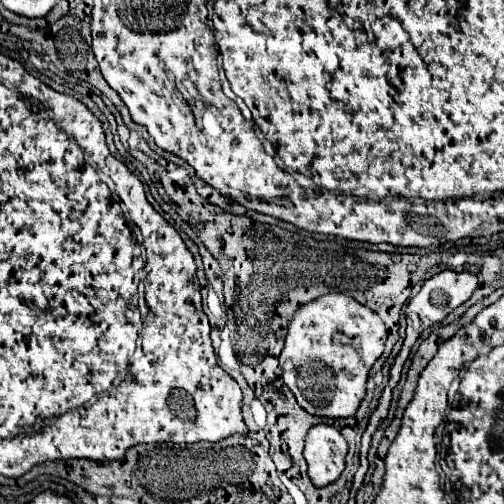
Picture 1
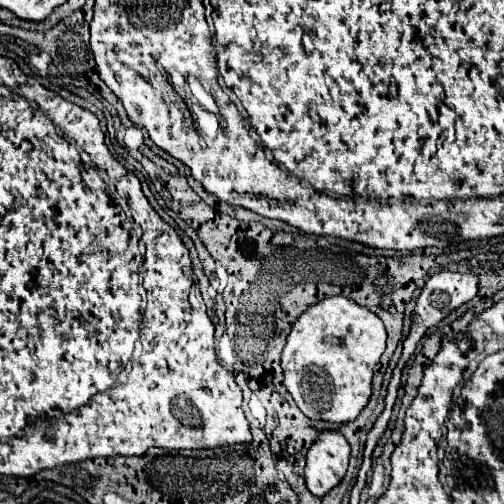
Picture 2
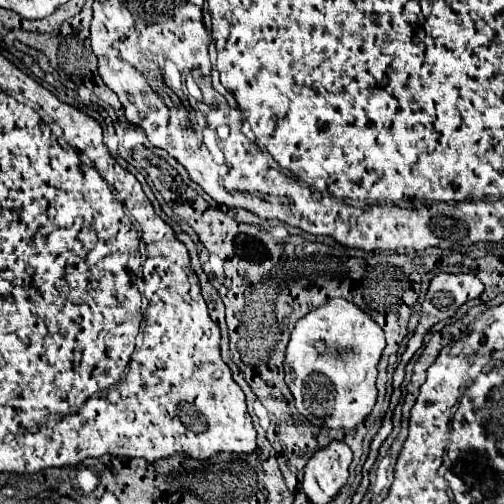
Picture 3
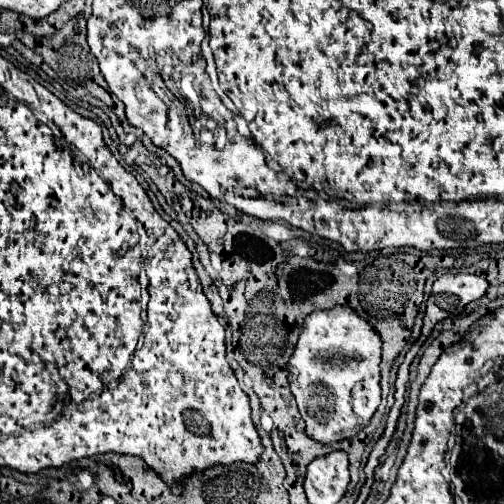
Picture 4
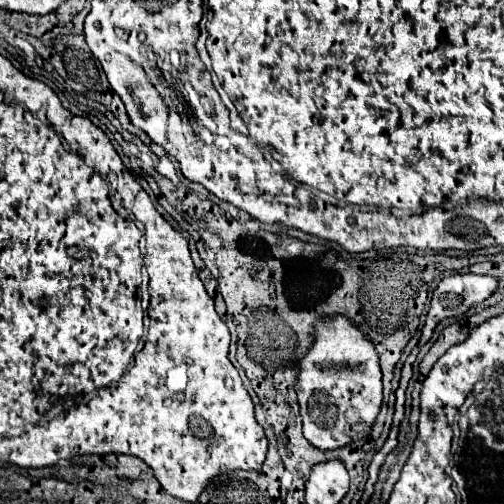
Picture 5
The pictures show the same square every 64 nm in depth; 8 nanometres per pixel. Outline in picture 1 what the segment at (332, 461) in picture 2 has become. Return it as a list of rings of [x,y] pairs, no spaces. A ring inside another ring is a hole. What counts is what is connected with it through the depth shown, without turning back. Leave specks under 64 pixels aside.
[[[316,424],[306,434],[304,458],[308,462],[308,476],[314,486],[322,488],[334,482],[344,470],[348,444],[344,436],[328,424]]]

